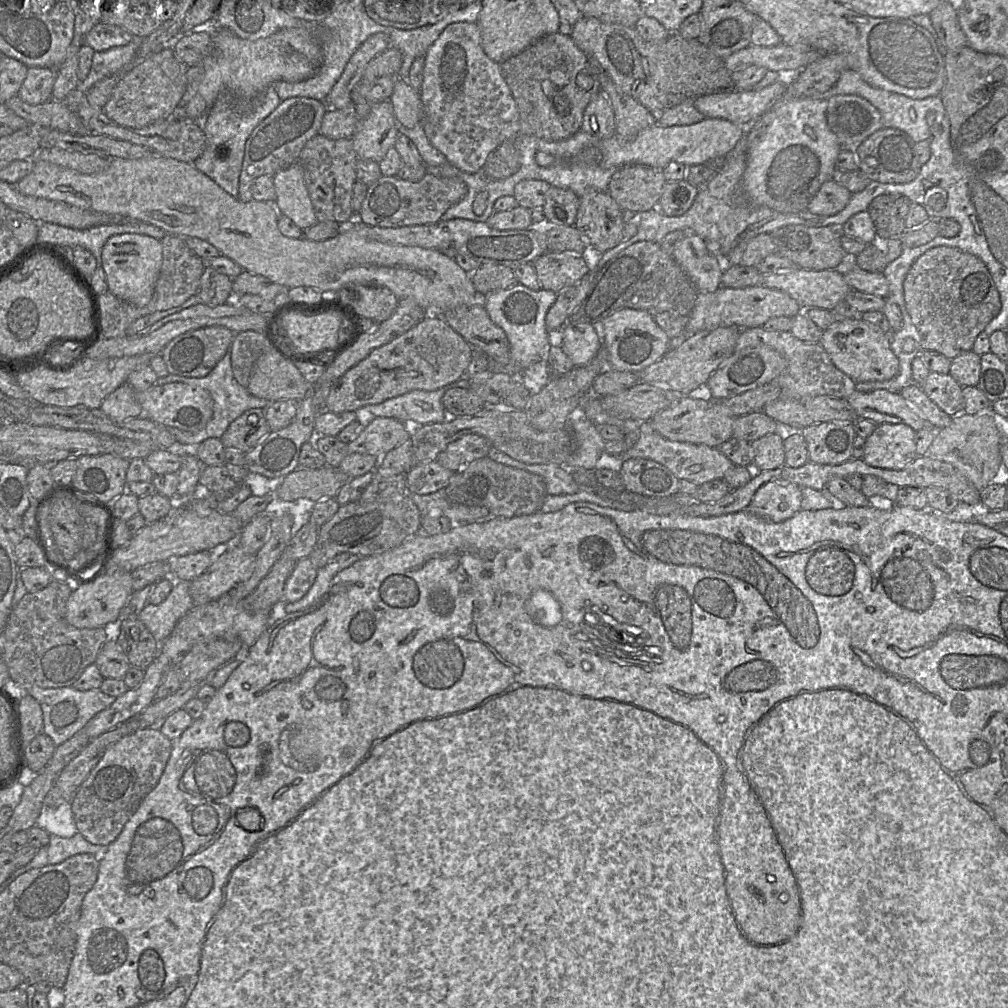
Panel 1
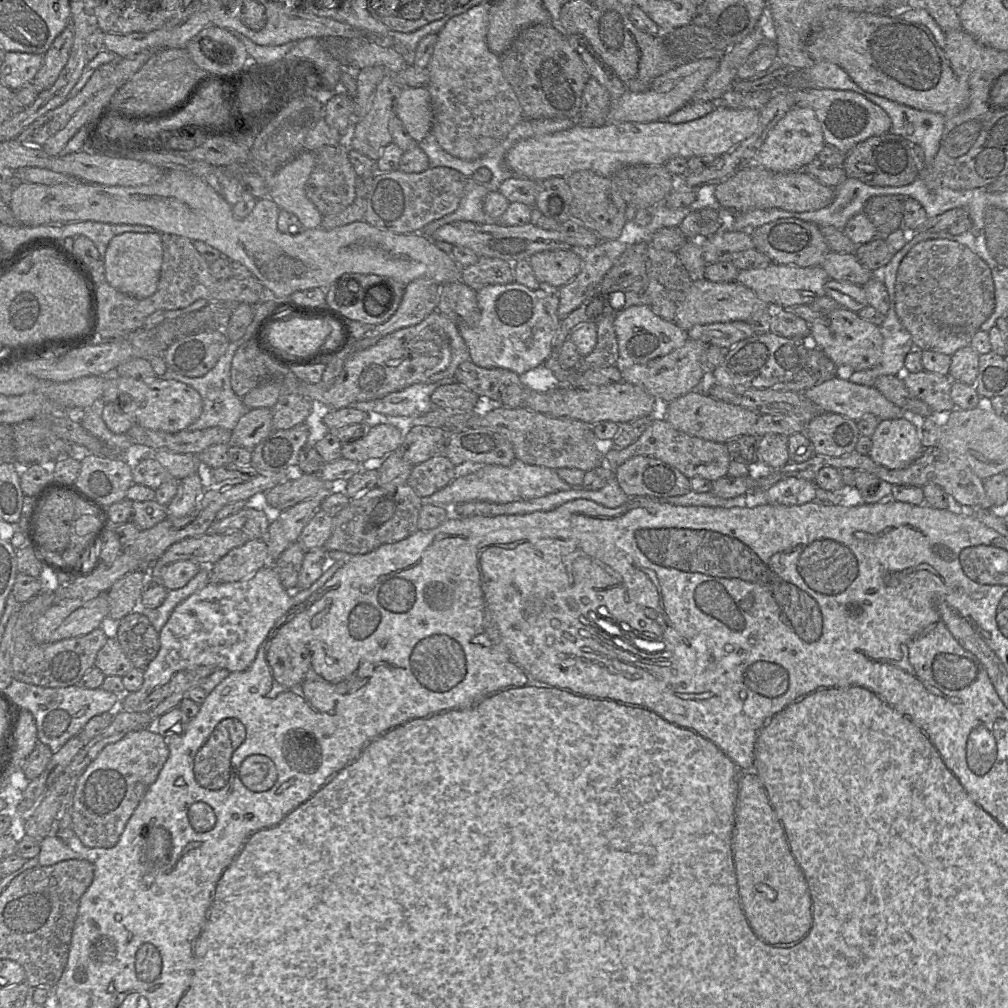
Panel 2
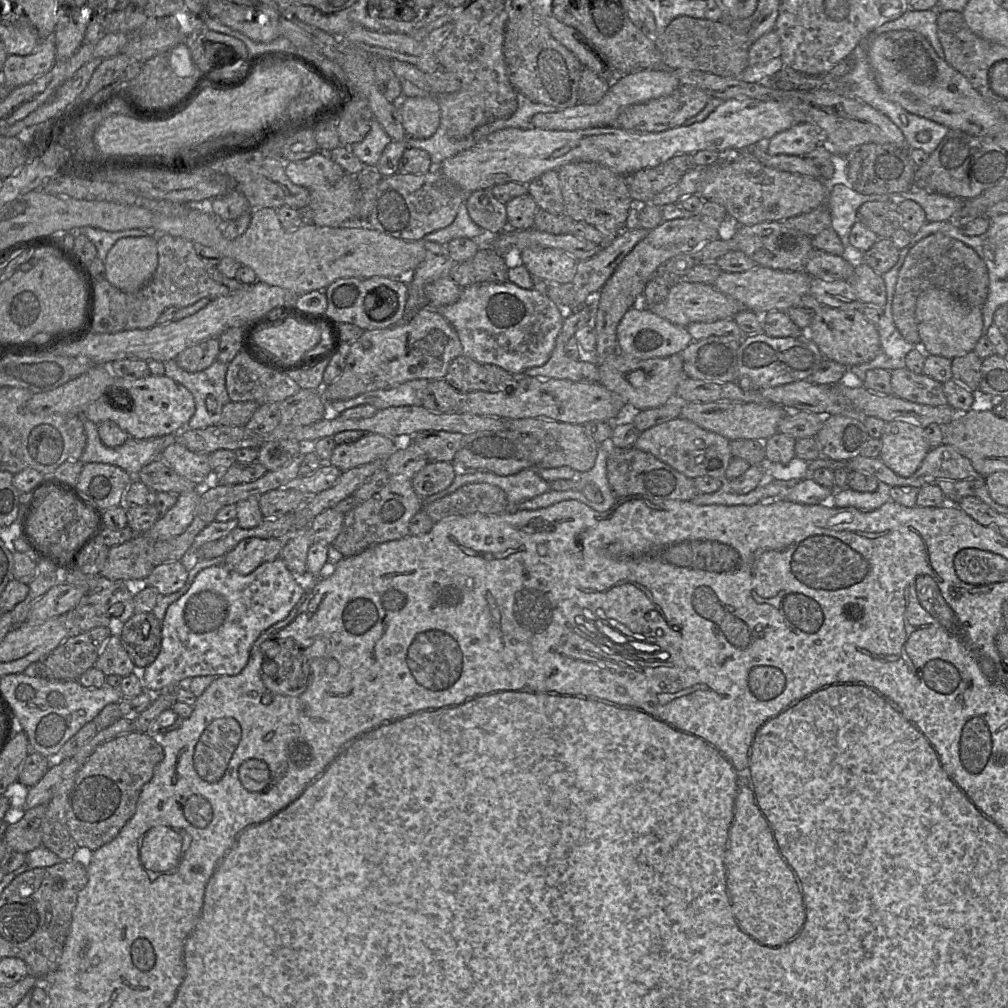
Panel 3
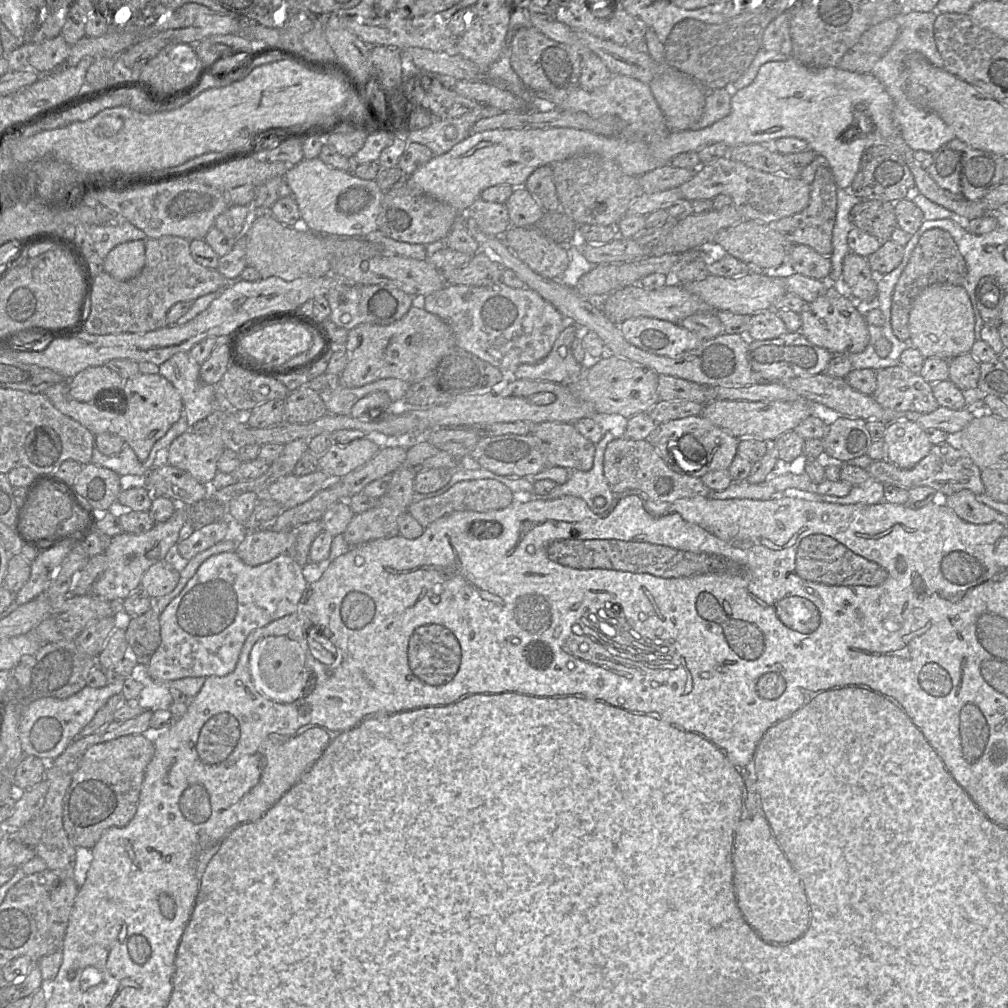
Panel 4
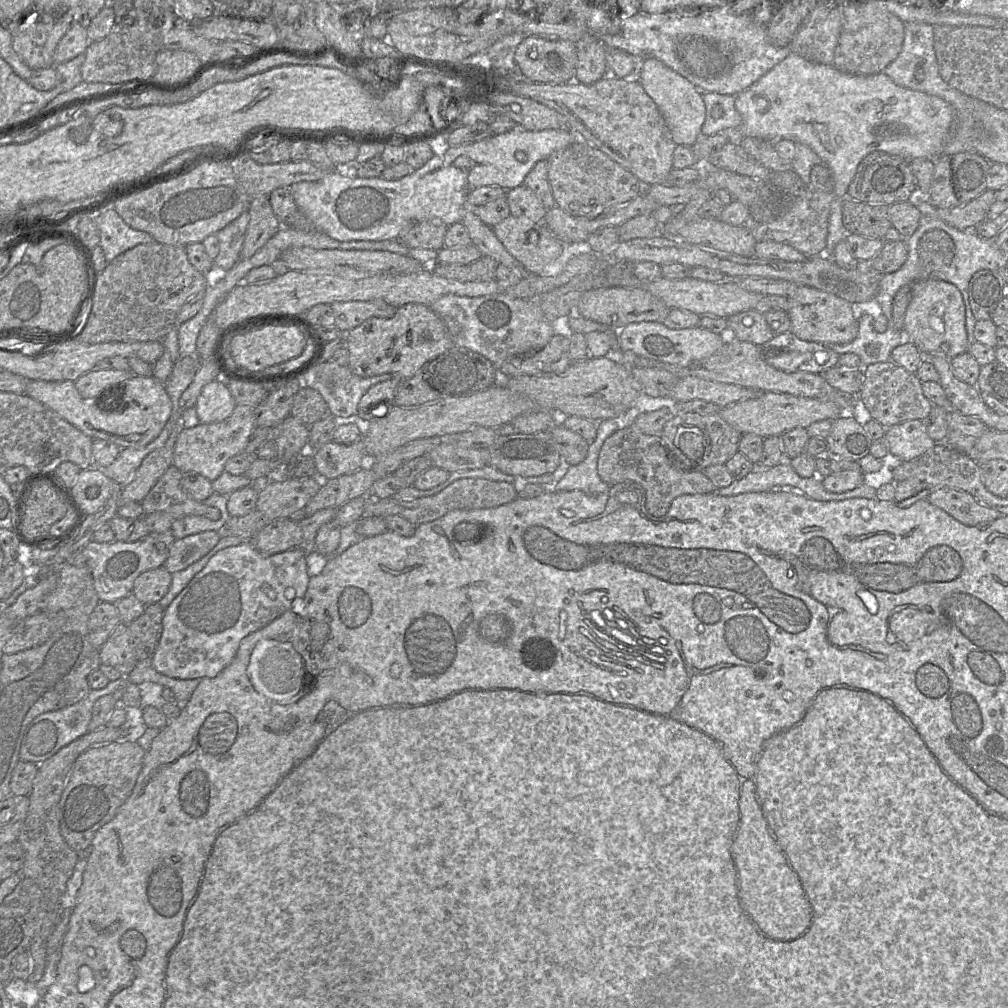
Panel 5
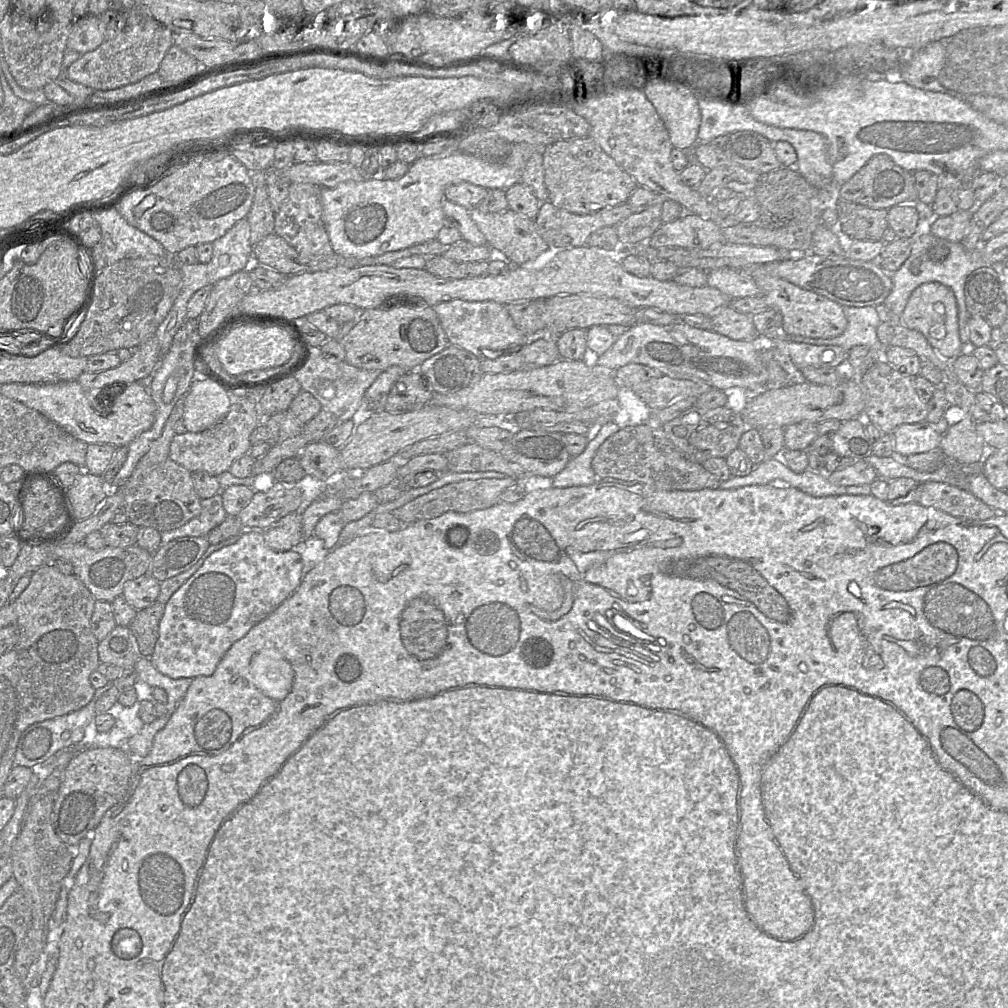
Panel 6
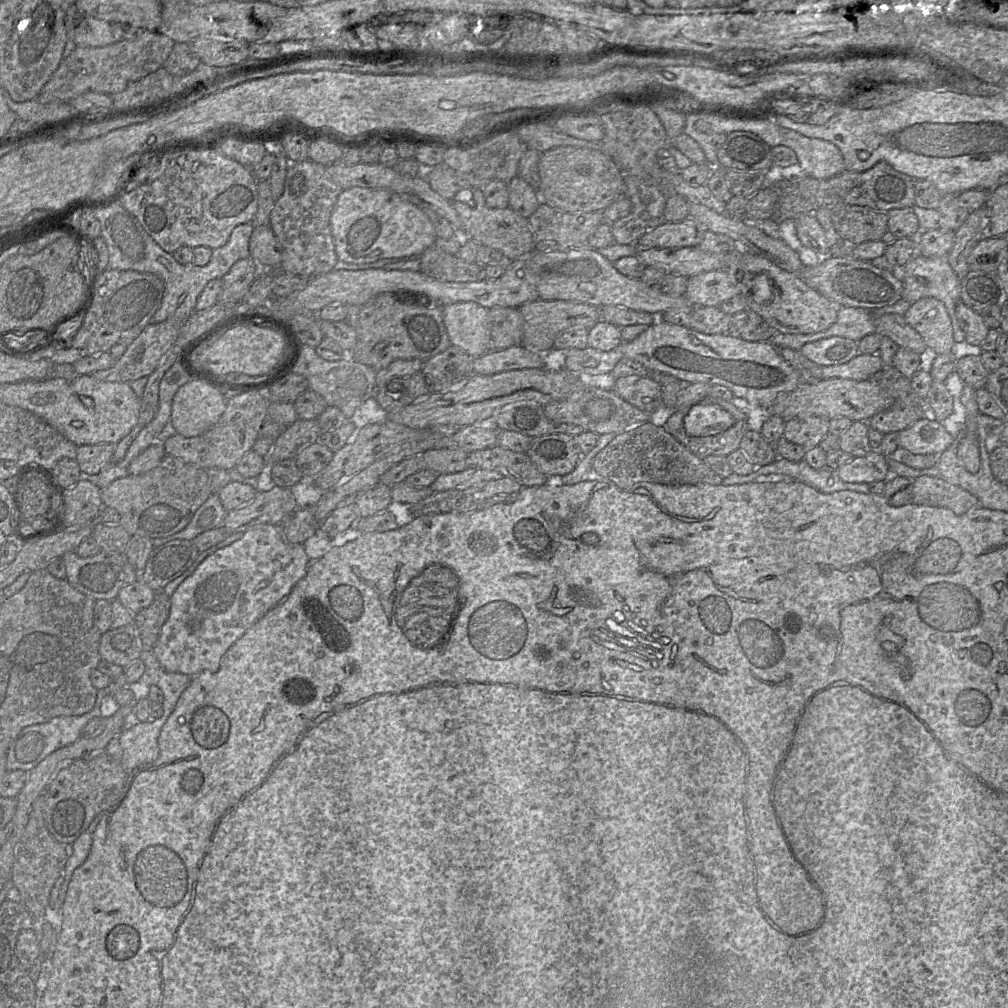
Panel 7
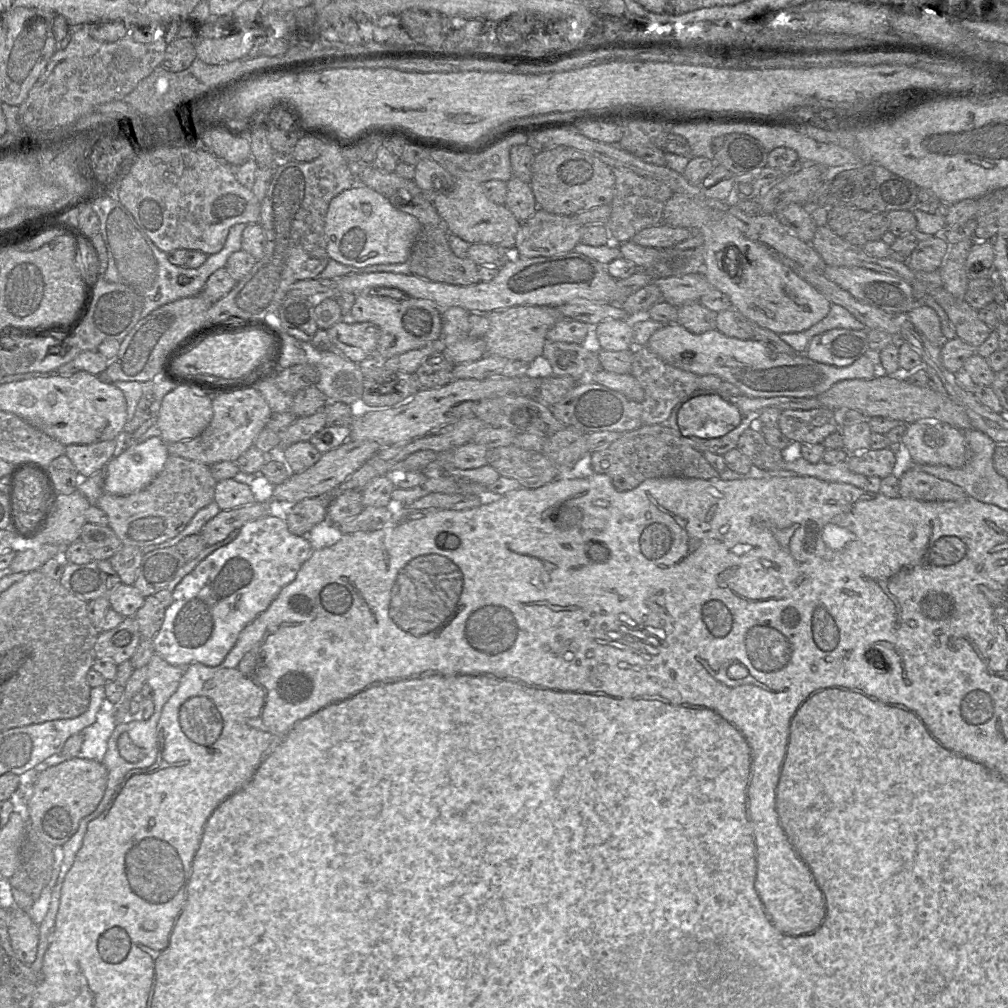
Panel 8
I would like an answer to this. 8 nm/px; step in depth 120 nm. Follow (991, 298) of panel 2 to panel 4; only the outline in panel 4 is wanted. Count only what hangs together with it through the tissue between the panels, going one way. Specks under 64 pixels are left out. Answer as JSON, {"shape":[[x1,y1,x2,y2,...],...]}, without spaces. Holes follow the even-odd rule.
{"shape":[[940,228,925,231,912,251,909,262,893,291,891,301,891,326,894,335,902,341,909,341,909,313,914,300,923,289,933,284,962,286,966,275,967,267,965,260,959,252,958,246,951,234]]}

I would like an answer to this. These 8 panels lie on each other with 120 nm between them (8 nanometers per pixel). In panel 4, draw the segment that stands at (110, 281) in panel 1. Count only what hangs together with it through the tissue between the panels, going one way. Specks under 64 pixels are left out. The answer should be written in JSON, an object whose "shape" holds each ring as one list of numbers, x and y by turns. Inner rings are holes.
{"shape":[[133,240,114,247,104,259,104,271,120,281,137,276,146,261,145,241]]}

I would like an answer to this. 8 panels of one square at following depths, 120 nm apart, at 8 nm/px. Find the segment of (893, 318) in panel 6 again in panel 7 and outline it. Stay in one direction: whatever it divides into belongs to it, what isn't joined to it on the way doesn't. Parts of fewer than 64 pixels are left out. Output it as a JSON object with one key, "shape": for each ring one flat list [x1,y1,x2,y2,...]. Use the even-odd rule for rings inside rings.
{"shape":[[916,253,912,259,902,267,890,267,897,278,903,283,902,299,911,304,925,297,932,297,944,303,947,312,950,316,953,327,954,342,963,343,965,341,965,333,959,325,956,317,956,306,961,301,961,284,962,281,958,278,949,264,948,255,935,258,927,258]]}

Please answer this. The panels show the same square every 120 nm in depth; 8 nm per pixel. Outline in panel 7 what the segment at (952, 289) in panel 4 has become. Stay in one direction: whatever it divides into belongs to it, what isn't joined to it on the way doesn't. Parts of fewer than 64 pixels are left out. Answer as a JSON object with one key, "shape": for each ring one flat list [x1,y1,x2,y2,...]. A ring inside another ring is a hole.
{"shape":[[925,297,911,304,904,314,905,321,923,338,929,355,956,353,953,327,943,302]]}

